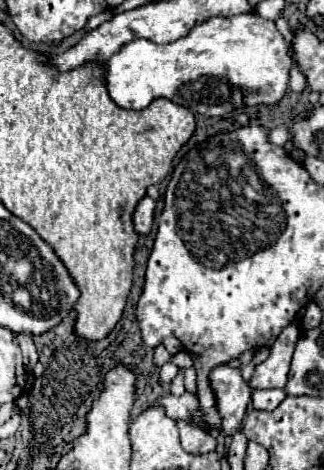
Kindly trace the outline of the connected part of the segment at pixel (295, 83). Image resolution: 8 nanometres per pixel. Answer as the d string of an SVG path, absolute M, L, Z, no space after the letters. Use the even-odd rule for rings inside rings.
M296 62L292 64L292 70L290 70L290 88L292 88L294 92L302 92L302 90L306 88L304 74L300 72L300 68L298 68L298 64L296 64Z

